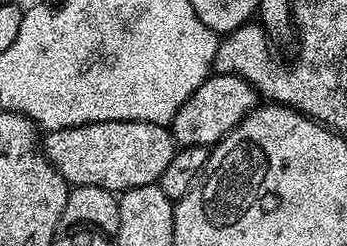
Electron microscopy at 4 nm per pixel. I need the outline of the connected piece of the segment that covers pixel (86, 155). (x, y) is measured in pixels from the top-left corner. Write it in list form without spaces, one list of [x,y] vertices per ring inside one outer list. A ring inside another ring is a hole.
[[[156,122],[80,124],[49,131],[44,138],[46,159],[71,187],[91,186],[115,192],[155,185],[164,168],[172,164],[175,149],[171,131]]]

